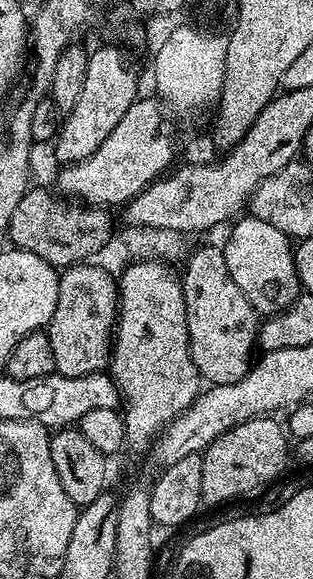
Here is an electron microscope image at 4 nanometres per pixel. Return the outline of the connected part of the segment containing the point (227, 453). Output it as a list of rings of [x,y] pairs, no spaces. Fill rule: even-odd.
[[[272,416],[252,417],[231,427],[201,454],[203,463],[203,491],[201,500],[208,505],[225,505],[242,499],[253,499],[265,492],[286,472],[285,464],[291,457],[291,441],[286,430]]]

